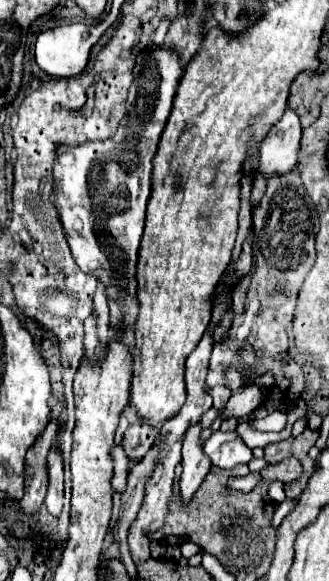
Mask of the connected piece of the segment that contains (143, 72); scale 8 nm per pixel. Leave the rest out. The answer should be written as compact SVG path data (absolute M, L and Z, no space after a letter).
M146 50L136 58L134 68L134 84L130 88L126 100L126 114L118 124L118 130L112 138L104 142L84 142L80 146L62 146L56 150L54 160L54 208L60 216L60 224L64 228L70 252L74 262L82 272L96 276L106 286L108 306L112 330L120 332L128 350L134 344L134 324L138 316L138 300L136 300L136 260L138 246L144 232L146 218L146 202L150 198L150 174L152 174L152 158L158 148L160 134L172 110L172 100L176 96L176 88L182 76L182 68L178 62L178 54L170 50Z

